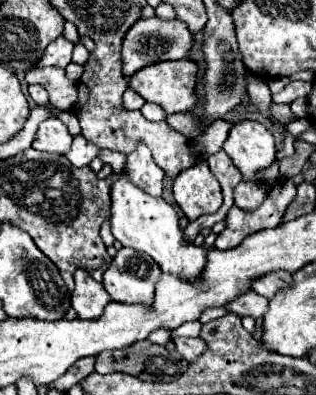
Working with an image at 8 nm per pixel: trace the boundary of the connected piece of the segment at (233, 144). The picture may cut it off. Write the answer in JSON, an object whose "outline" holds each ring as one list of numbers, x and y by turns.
{"outline":[[237,122,223,144,223,150,243,174,245,182,261,182,261,170,277,160,273,134,259,122]]}

